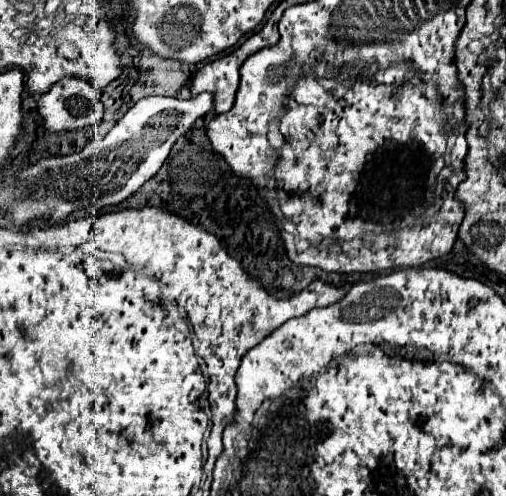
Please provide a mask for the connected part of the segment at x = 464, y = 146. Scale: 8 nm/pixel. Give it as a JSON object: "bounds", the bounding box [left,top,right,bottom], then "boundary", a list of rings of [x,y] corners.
{"bounds":[451,135,468,162],"boundary":[[[458,135],[457,143],[452,147],[451,161],[455,162],[455,159],[459,159],[459,155],[463,157],[463,161],[468,152],[468,144],[464,135]]]}

